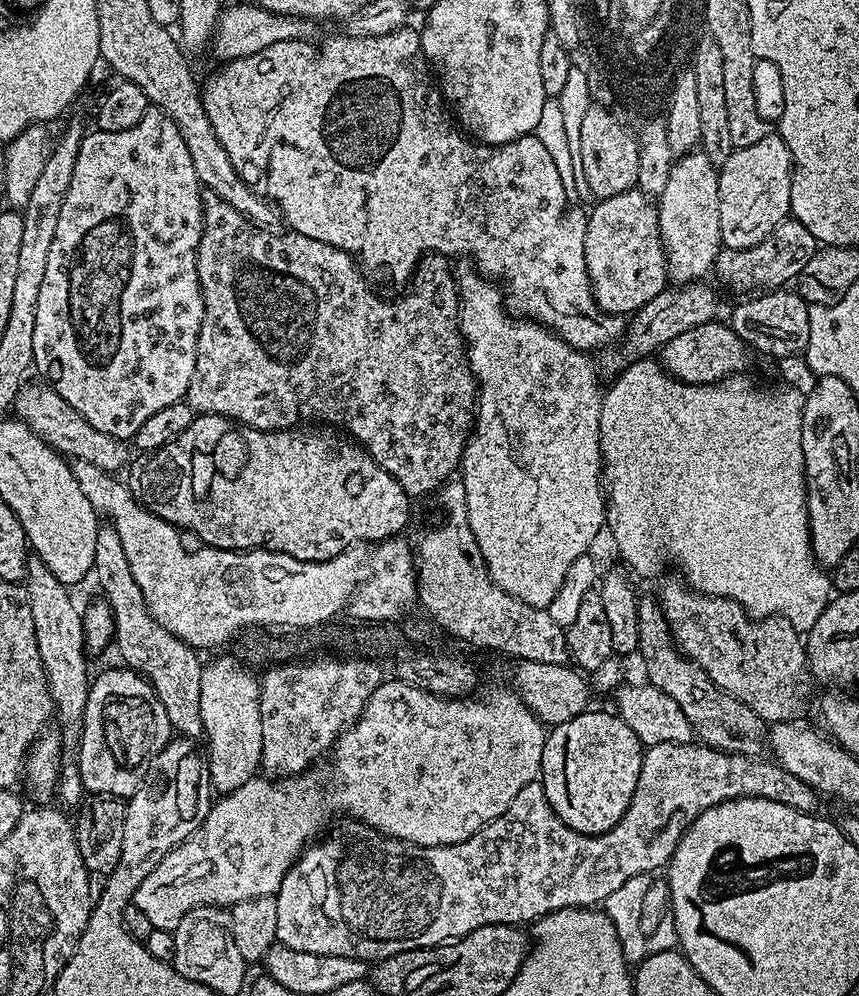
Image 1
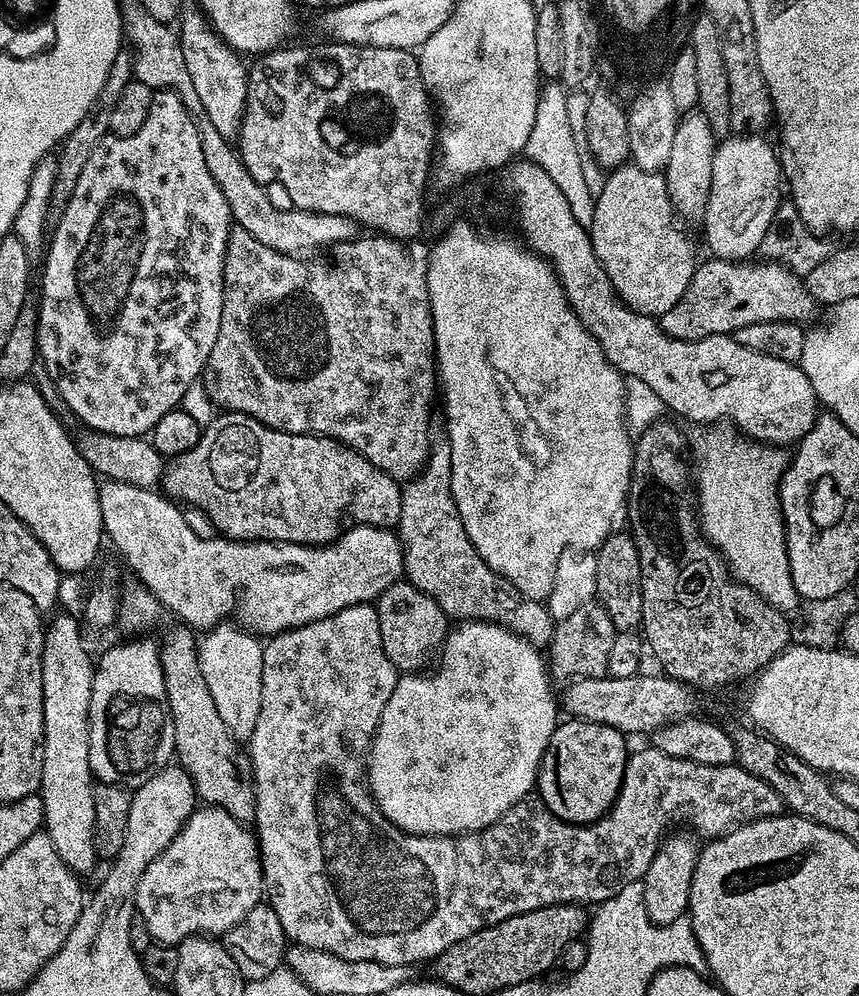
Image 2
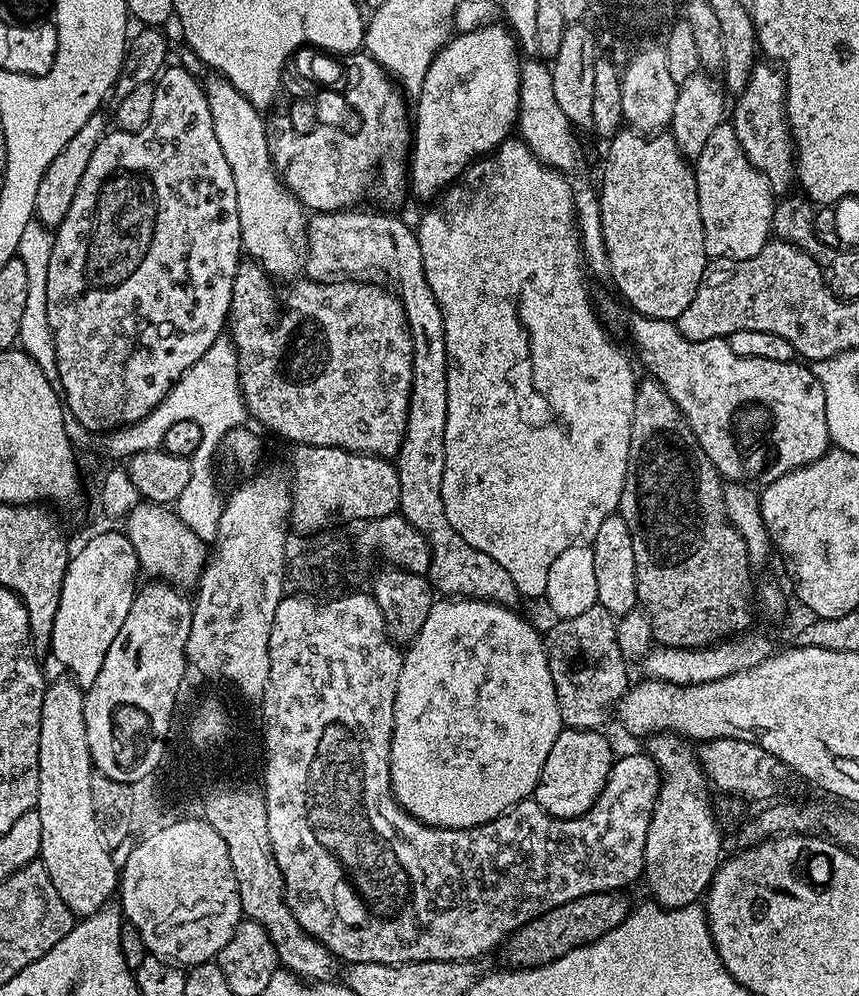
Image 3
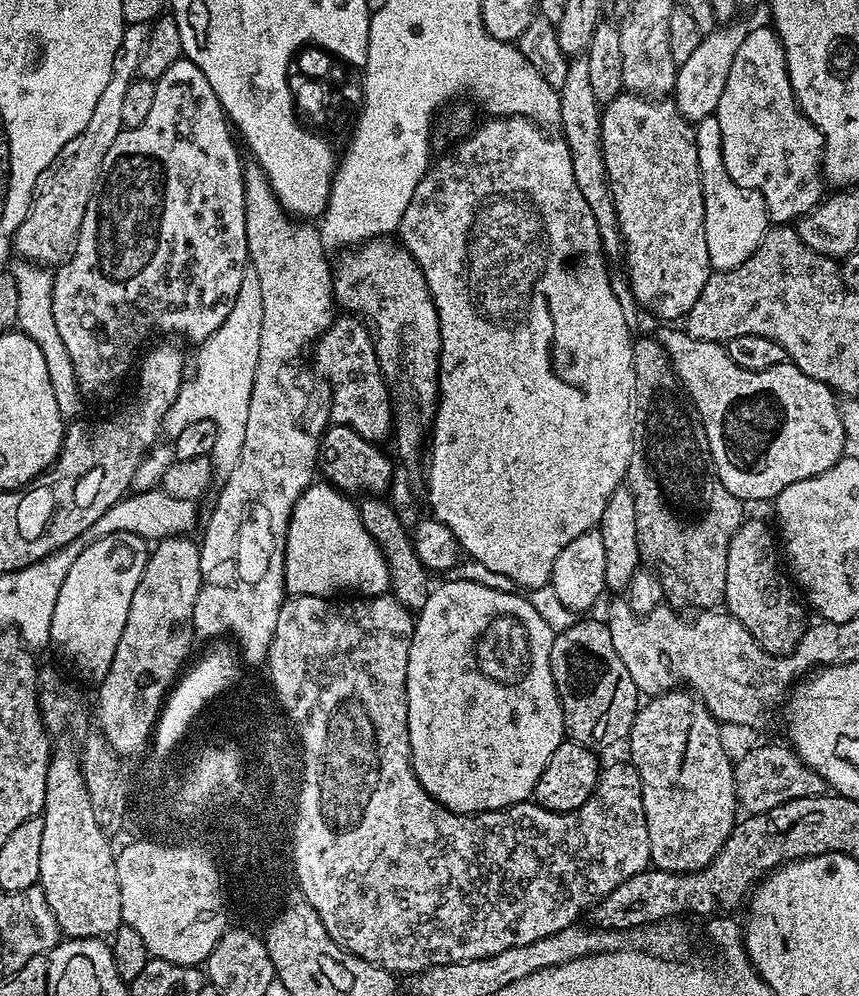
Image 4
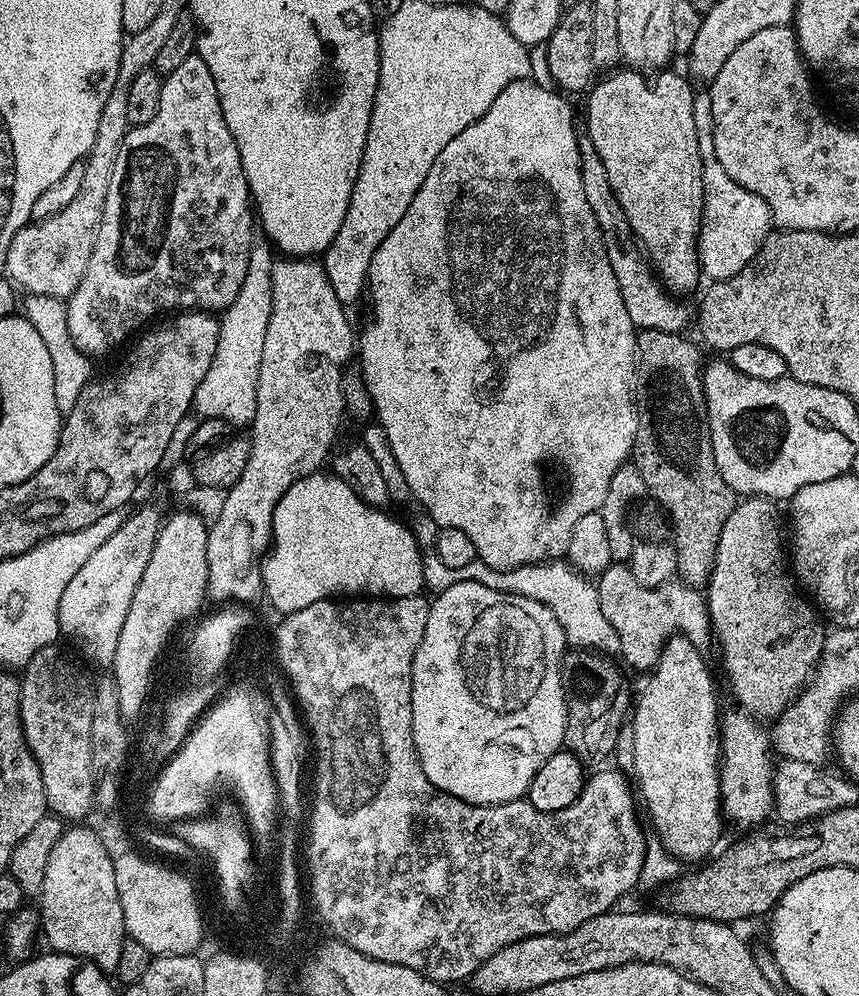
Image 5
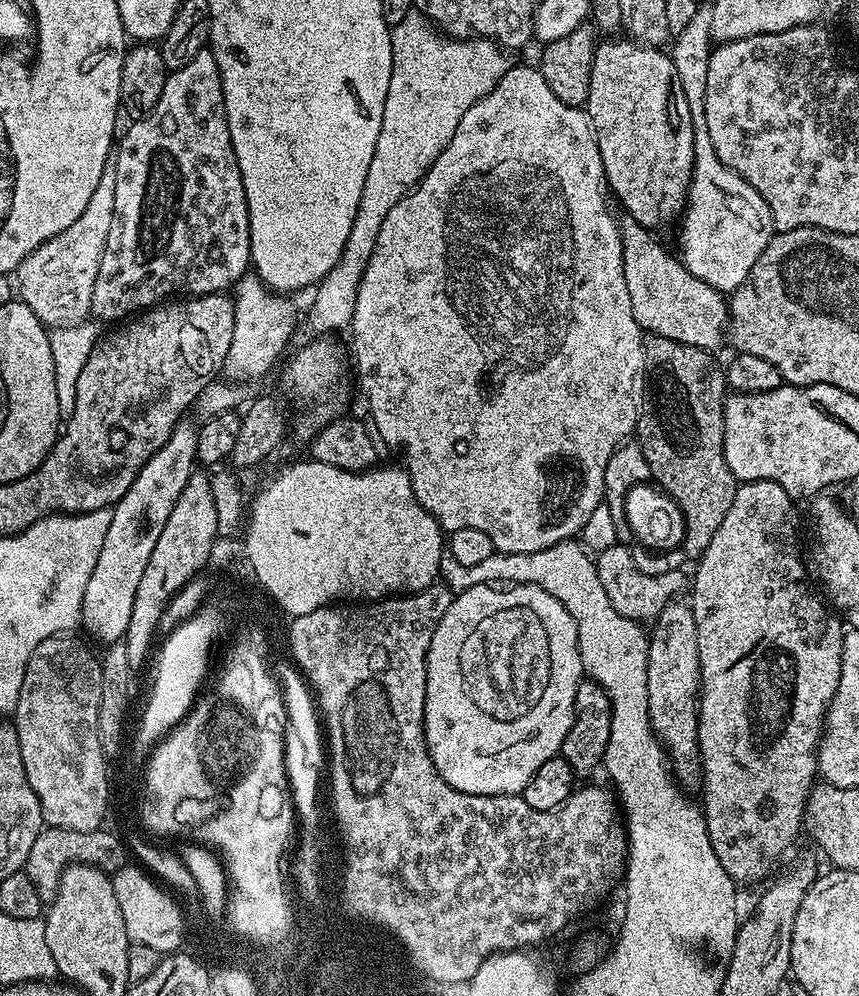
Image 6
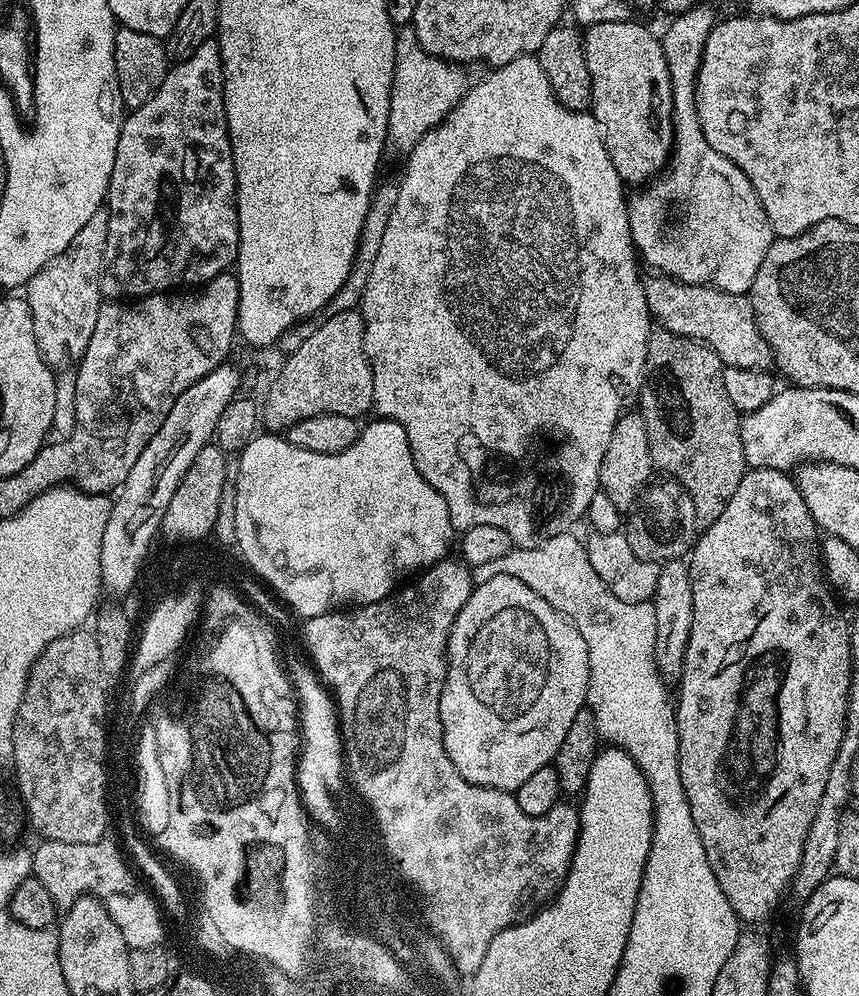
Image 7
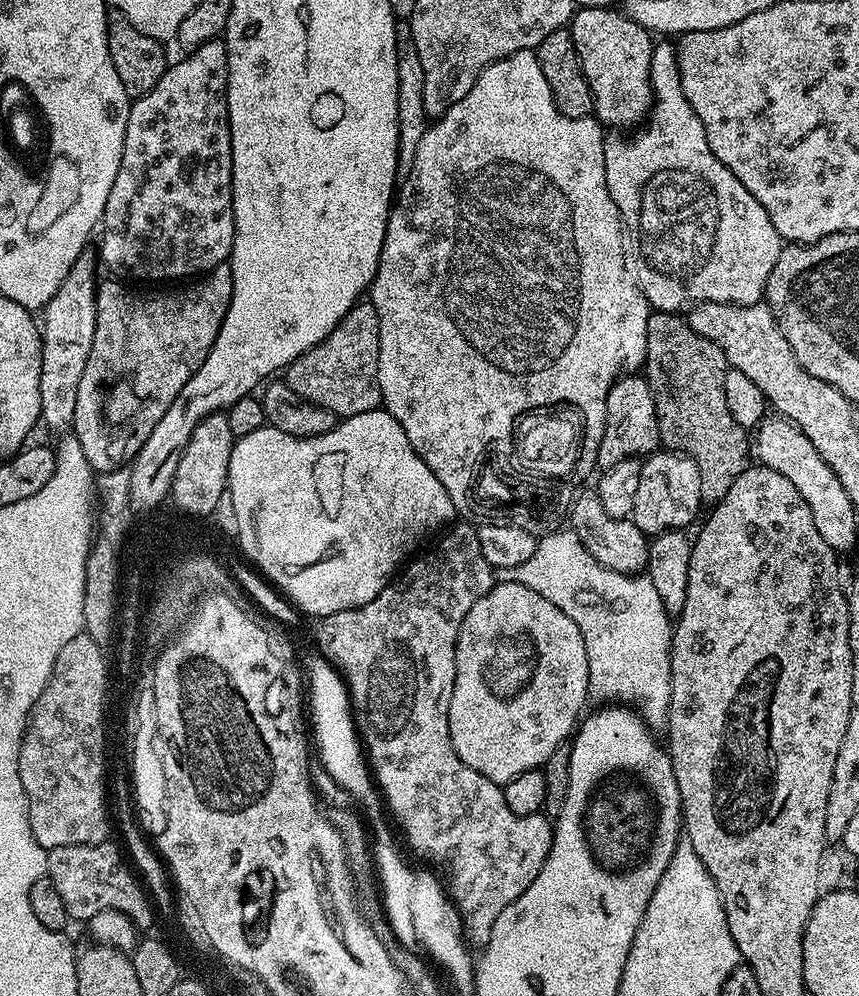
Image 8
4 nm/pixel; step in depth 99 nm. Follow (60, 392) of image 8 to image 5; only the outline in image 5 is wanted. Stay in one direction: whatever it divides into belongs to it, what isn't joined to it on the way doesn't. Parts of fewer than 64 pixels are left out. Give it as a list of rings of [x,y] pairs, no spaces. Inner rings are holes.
[[[47,215],[44,220],[31,221],[8,244],[4,265],[9,279],[29,295],[66,300],[77,289],[89,265],[94,242],[92,232],[66,230],[58,218]]]

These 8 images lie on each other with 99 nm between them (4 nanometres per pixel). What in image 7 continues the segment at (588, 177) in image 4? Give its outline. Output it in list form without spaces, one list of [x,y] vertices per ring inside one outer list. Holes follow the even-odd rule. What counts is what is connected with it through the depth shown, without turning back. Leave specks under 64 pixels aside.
[[[652,274],[644,280],[644,294],[648,311],[659,327],[706,345],[725,366],[764,370],[773,363],[766,338],[756,328],[752,301],[747,295],[723,292],[711,284],[683,284],[663,274]]]

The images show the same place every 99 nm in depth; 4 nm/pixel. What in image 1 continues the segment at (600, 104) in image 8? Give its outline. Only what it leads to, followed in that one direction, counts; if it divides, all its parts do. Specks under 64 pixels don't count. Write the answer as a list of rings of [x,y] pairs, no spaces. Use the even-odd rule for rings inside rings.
[[[638,187],[614,194],[595,206],[586,216],[586,270],[600,311],[624,318],[665,291],[669,283],[664,243],[660,240],[660,214],[653,197]]]

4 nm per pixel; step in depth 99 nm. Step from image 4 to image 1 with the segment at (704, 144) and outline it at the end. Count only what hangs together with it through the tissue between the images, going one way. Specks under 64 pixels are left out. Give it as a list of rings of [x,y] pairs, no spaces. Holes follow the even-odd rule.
[[[770,134],[754,146],[732,151],[726,163],[719,165],[718,222],[722,222],[722,242],[726,248],[749,248],[762,242],[790,216],[790,186],[792,185],[792,155],[779,134]]]

